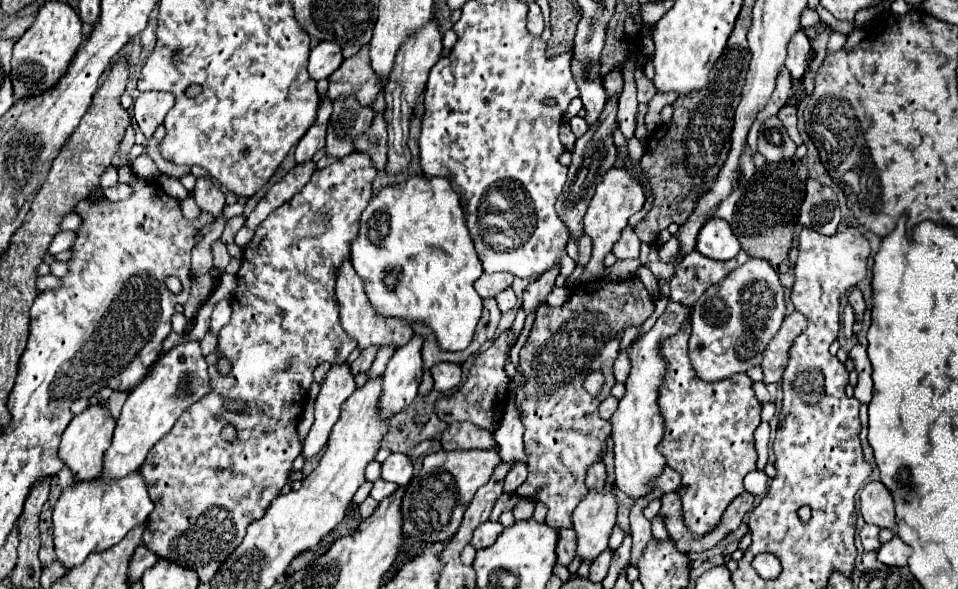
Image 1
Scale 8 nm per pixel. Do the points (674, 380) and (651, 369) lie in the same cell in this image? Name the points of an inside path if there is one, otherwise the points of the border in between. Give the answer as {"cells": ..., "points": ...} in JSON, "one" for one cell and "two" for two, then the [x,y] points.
{"cells":"two","points":[[661,418],[657,403],[657,387],[659,387],[661,381],[664,381],[665,360],[661,359],[659,355],[659,343],[673,336]]}

